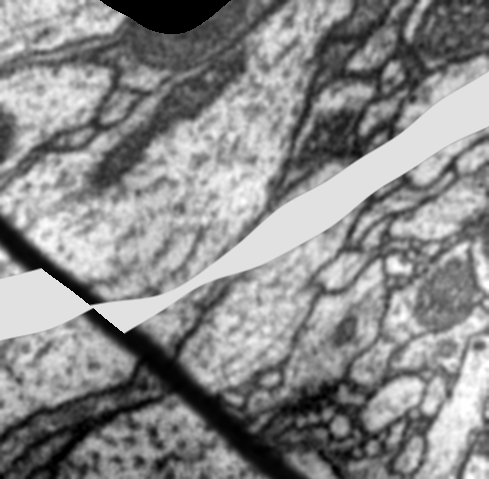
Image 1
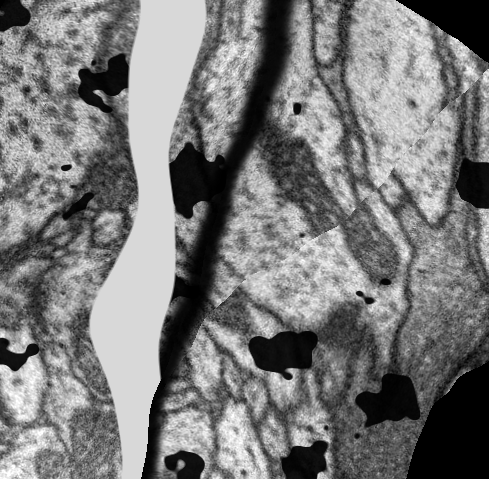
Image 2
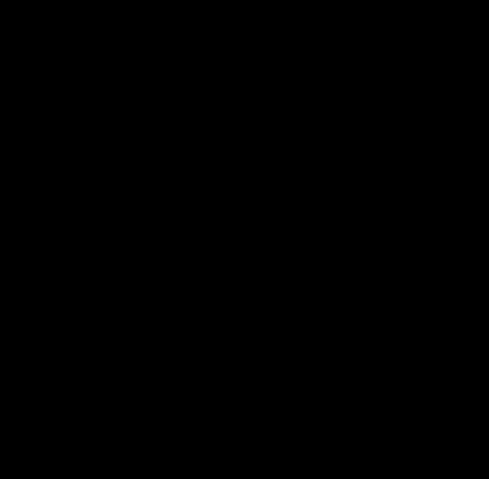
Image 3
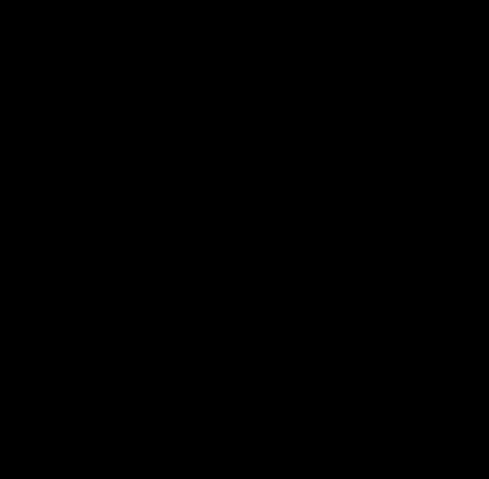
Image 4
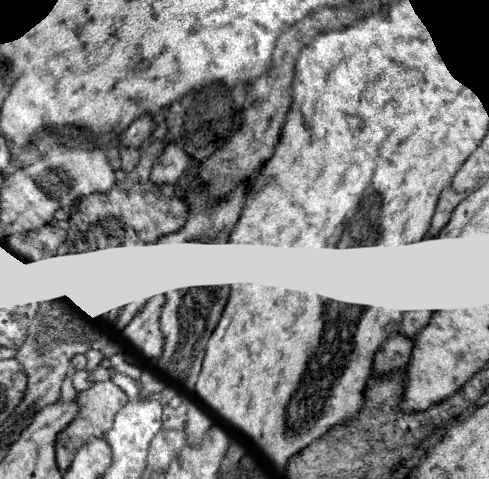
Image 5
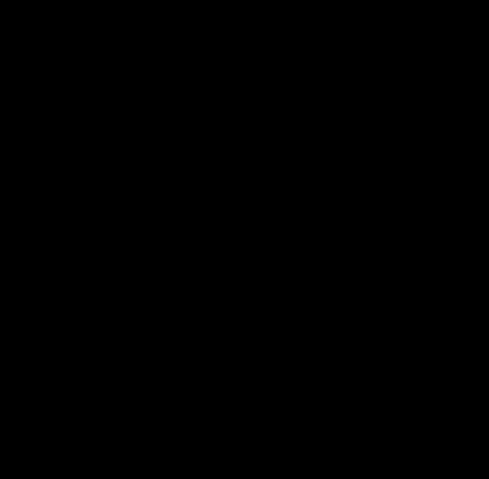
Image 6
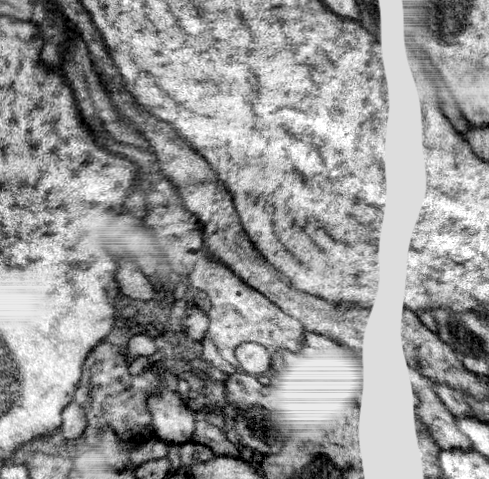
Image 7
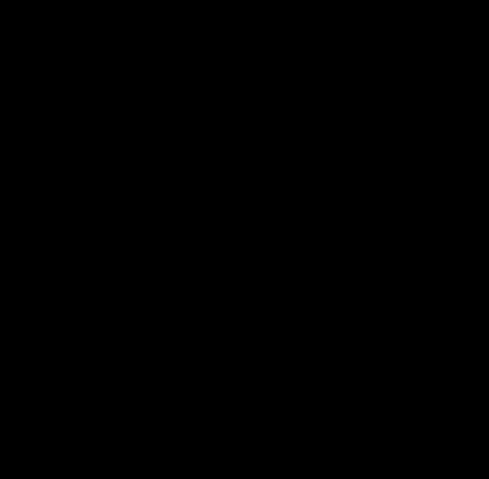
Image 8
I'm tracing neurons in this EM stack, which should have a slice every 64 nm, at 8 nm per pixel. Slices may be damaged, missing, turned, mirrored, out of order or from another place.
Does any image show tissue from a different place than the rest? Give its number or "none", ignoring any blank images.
none

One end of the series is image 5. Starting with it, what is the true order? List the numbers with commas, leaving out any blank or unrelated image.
5, 2, 1, 7

